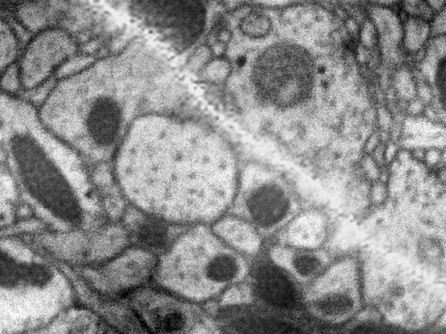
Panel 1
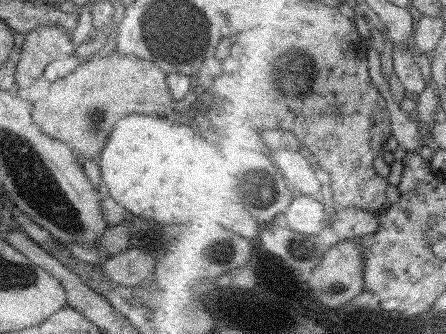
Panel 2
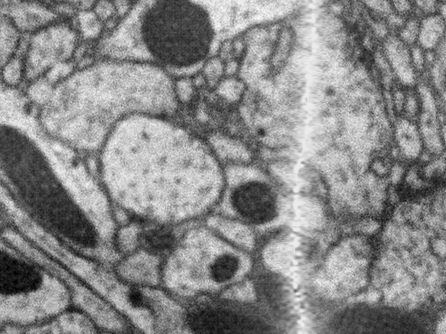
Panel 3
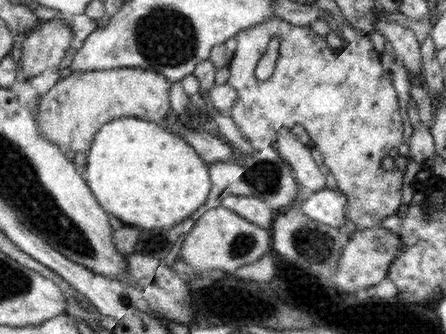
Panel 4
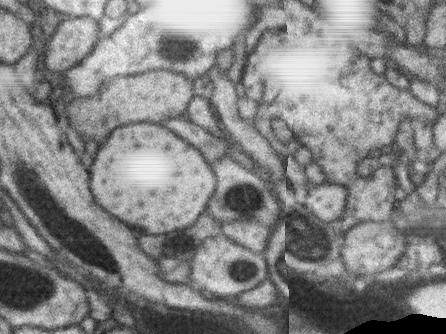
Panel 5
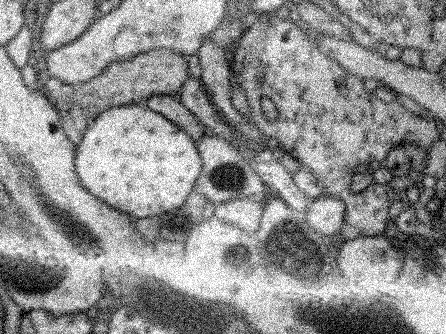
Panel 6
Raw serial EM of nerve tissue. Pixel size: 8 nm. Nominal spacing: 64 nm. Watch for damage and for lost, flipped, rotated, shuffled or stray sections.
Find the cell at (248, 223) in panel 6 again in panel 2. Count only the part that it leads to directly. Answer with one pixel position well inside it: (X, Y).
(233, 215)

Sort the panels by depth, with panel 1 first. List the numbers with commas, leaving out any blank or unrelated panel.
1, 2, 3, 4, 5, 6

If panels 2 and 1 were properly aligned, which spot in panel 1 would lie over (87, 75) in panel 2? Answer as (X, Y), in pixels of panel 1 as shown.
(97, 73)

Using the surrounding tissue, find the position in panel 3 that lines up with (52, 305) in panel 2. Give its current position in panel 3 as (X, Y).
(54, 305)

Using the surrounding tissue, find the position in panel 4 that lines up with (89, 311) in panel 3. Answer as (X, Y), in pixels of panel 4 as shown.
(78, 315)

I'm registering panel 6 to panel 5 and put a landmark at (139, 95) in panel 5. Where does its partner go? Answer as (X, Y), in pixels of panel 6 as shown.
(129, 76)

